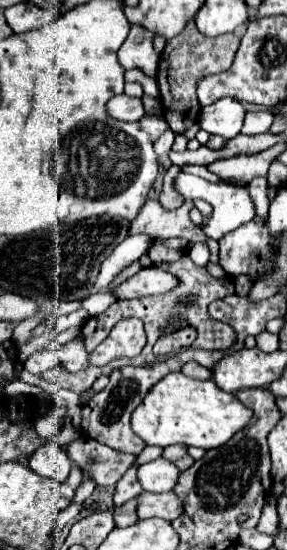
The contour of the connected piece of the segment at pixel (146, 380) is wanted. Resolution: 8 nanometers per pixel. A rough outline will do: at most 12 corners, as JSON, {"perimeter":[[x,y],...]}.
{"perimeter":[[179,351],[167,361],[111,373],[81,417],[95,441],[139,455],[131,413],[149,387],[187,361],[213,367],[217,351]]}

